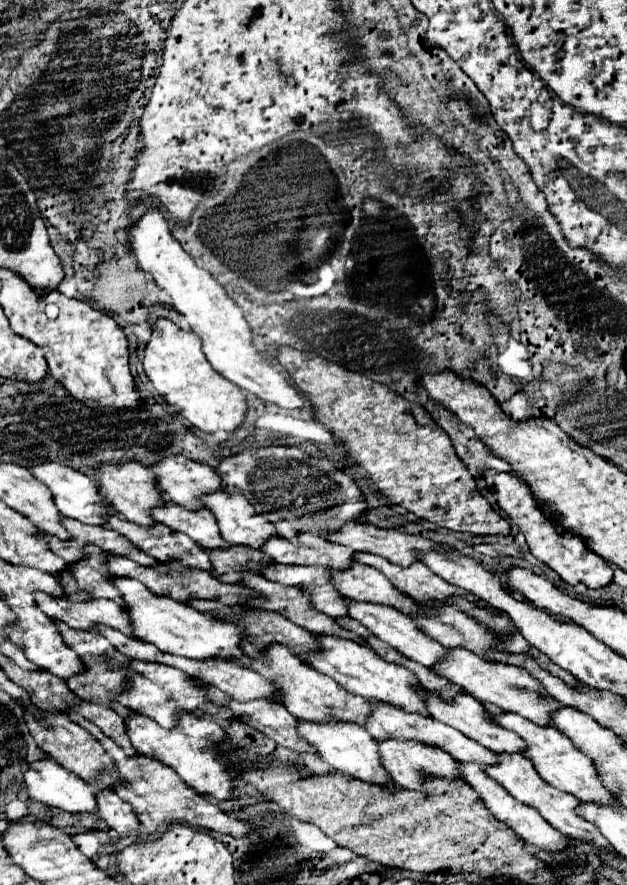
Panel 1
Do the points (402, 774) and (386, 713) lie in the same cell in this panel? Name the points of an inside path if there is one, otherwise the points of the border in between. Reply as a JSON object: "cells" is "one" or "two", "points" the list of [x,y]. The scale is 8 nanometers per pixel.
{"cells":"two","points":[[377,741],[396,738],[414,740],[418,741],[418,743],[441,747],[455,759],[456,763]]}

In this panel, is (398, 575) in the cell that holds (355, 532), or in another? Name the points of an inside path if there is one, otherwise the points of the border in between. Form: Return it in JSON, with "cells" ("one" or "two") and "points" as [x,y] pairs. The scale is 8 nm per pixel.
{"cells":"two","points":[[356,553],[366,552],[381,555],[388,559],[388,561],[402,567],[408,567],[408,565],[417,562]]}

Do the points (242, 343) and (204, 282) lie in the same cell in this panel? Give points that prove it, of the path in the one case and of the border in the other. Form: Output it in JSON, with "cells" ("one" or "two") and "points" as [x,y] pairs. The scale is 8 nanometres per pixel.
{"cells":"one","points":[[213,318]]}

